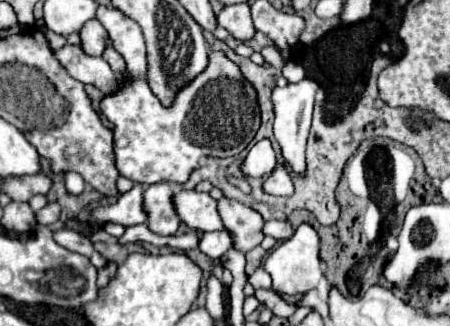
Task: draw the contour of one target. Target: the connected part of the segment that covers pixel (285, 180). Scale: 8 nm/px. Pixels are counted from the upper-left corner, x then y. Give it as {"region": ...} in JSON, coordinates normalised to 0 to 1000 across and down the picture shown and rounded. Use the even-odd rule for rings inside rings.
{"region":[[[616,497],[616,509],[607,515],[607,528],[598,534],[598,546],[584,564],[584,583],[593,595],[620,595],[620,601],[642,601],[656,583],[651,546],[642,515],[629,497]]]}

